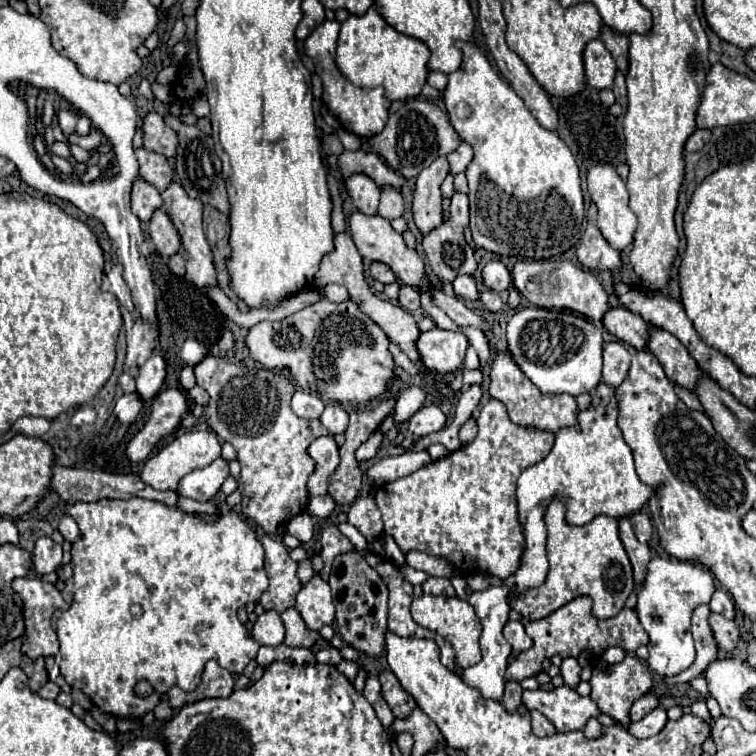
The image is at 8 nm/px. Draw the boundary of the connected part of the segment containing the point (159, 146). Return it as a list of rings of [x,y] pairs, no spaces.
[[[149,112],[143,118],[143,148],[163,154],[167,158],[175,156],[177,148],[177,132],[169,128],[157,112]]]

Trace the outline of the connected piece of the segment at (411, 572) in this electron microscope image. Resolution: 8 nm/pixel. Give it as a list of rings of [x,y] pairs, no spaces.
[[[403,564],[400,567],[400,570],[405,580],[410,582],[412,585],[421,585],[425,580],[427,580],[430,577],[425,572],[415,570],[407,564]]]

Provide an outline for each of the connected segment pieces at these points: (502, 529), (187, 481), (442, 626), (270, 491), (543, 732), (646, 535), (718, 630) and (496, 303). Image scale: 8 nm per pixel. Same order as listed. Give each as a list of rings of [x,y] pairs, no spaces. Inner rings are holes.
[[[489,400],[477,418],[479,432],[473,442],[461,446],[453,454],[435,460],[417,472],[403,476],[395,482],[383,484],[377,494],[377,506],[383,514],[385,534],[393,536],[403,552],[419,550],[429,556],[443,556],[461,578],[469,574],[491,574],[497,578],[509,578],[519,568],[519,558],[525,552],[525,536],[517,516],[515,482],[519,474],[541,462],[553,448],[555,434],[533,426],[517,426],[509,420],[505,406],[499,400]]]
[[[217,458],[209,466],[193,470],[187,476],[183,476],[177,492],[181,496],[187,496],[187,498],[193,498],[199,502],[207,502],[219,492],[221,484],[225,482],[227,476],[229,476],[227,462],[223,458]]]
[[[423,594],[423,596],[413,600],[411,616],[419,626],[441,634],[453,646],[455,664],[459,668],[469,668],[469,666],[473,666],[481,660],[481,652],[479,652],[481,622],[479,622],[473,606],[467,600],[459,600],[457,596],[447,598],[447,596],[427,596],[427,594]]]
[[[205,356],[197,366],[195,366],[195,378],[197,384],[203,386],[211,400],[205,406],[205,420],[213,428],[213,432],[223,438],[225,442],[233,444],[237,450],[237,460],[241,464],[241,478],[239,478],[239,490],[243,494],[241,502],[241,512],[257,522],[265,532],[275,534],[277,526],[285,524],[293,516],[301,514],[307,510],[309,504],[309,494],[307,494],[307,476],[313,472],[313,460],[307,456],[309,444],[325,436],[325,426],[319,420],[303,420],[293,414],[289,408],[291,396],[295,392],[293,382],[289,382],[281,374],[273,374],[267,368],[247,368],[233,364],[225,358],[215,358],[215,356]]]
[[[531,710],[531,726],[533,726],[533,734],[539,738],[555,734],[555,726],[537,710]]]
[[[635,512],[631,514],[631,524],[633,524],[633,530],[635,530],[635,536],[639,542],[649,542],[651,536],[653,536],[653,524],[649,520],[649,516],[645,512]]]
[[[711,614],[709,624],[711,624],[713,636],[715,636],[717,644],[719,644],[719,650],[731,652],[737,646],[739,638],[741,638],[741,632],[739,632],[737,624],[733,620],[721,616],[721,614]]]
[[[483,288],[483,292],[481,292],[481,302],[483,302],[485,308],[491,310],[491,312],[497,312],[497,310],[503,306],[499,294],[493,292],[493,290],[489,290],[489,288]]]

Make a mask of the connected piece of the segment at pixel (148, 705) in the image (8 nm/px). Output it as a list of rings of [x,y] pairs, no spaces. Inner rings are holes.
[[[133,496],[127,500],[103,498],[103,500],[97,500],[91,504],[77,502],[73,506],[65,506],[65,514],[75,518],[75,522],[81,530],[81,540],[77,540],[73,544],[73,552],[71,552],[73,576],[71,576],[69,584],[65,584],[65,588],[61,590],[63,598],[67,598],[71,602],[69,610],[67,612],[57,610],[51,618],[51,624],[59,638],[59,653],[55,656],[55,661],[59,665],[60,674],[63,674],[63,678],[67,680],[67,684],[71,688],[83,690],[85,696],[89,696],[89,700],[105,714],[113,714],[113,716],[127,718],[127,720],[137,720],[137,718],[143,718],[147,712],[151,712],[159,702],[159,694],[167,692],[171,686],[179,686],[187,692],[195,690],[195,686],[201,680],[201,672],[203,672],[207,660],[217,660],[219,666],[229,670],[231,674],[243,674],[245,666],[255,658],[259,644],[249,636],[247,628],[237,620],[237,608],[245,606],[247,602],[257,602],[261,598],[261,594],[267,590],[267,574],[263,568],[265,552],[263,552],[257,532],[247,524],[247,520],[243,520],[237,512],[229,512],[229,516],[221,516],[213,522],[207,522],[199,516],[175,512],[175,508],[169,508],[167,504],[161,504],[155,500],[145,500],[139,496]],[[141,680],[147,680],[155,688],[155,692],[147,698],[139,698],[133,690],[135,684]]]

